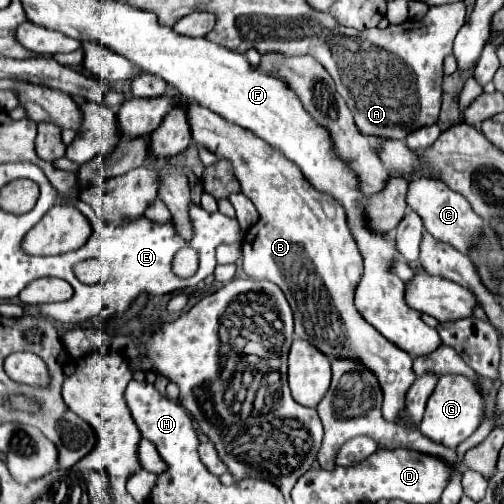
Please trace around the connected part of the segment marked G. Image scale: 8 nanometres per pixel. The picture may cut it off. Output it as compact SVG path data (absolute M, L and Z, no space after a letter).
M443 375L439 377L437 387L427 401L423 421L419 423L419 431L431 441L455 449L479 427L479 423L483 421L483 411L485 411L483 395L475 387L475 383L471 383L461 375Z

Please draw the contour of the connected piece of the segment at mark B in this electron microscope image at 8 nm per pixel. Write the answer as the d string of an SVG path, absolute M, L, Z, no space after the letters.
M169 89L169 95L175 97L173 107L187 109L193 143L231 161L243 193L259 211L259 221L245 233L241 245L245 275L279 285L291 305L295 335L299 339L309 341L329 359L347 357L359 361L365 369L371 369L383 389L383 417L399 423L405 393L415 381L411 369L413 359L379 335L373 325L367 325L355 309L355 285L359 285L359 277L363 277L363 257L351 237L343 205L339 205L329 193L311 189L303 171L293 161L287 161L279 149L271 149L271 145L251 131L203 109L199 103L183 99L181 93L173 89Z

